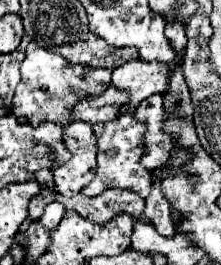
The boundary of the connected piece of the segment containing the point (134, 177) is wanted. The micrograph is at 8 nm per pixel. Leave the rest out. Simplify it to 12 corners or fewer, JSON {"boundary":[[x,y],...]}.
{"boundary":[[126,112],[94,124],[98,170],[82,194],[130,188],[146,198],[146,126]]}

